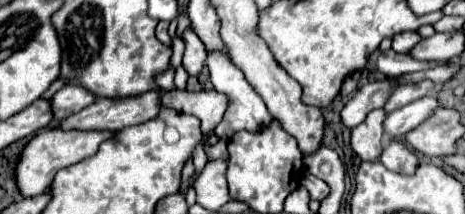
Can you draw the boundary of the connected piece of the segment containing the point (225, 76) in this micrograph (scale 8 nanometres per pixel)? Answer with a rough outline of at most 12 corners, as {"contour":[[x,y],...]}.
{"contour":[[207,51],[217,93],[227,97],[219,139],[257,131],[269,111],[243,73],[221,51]]}

